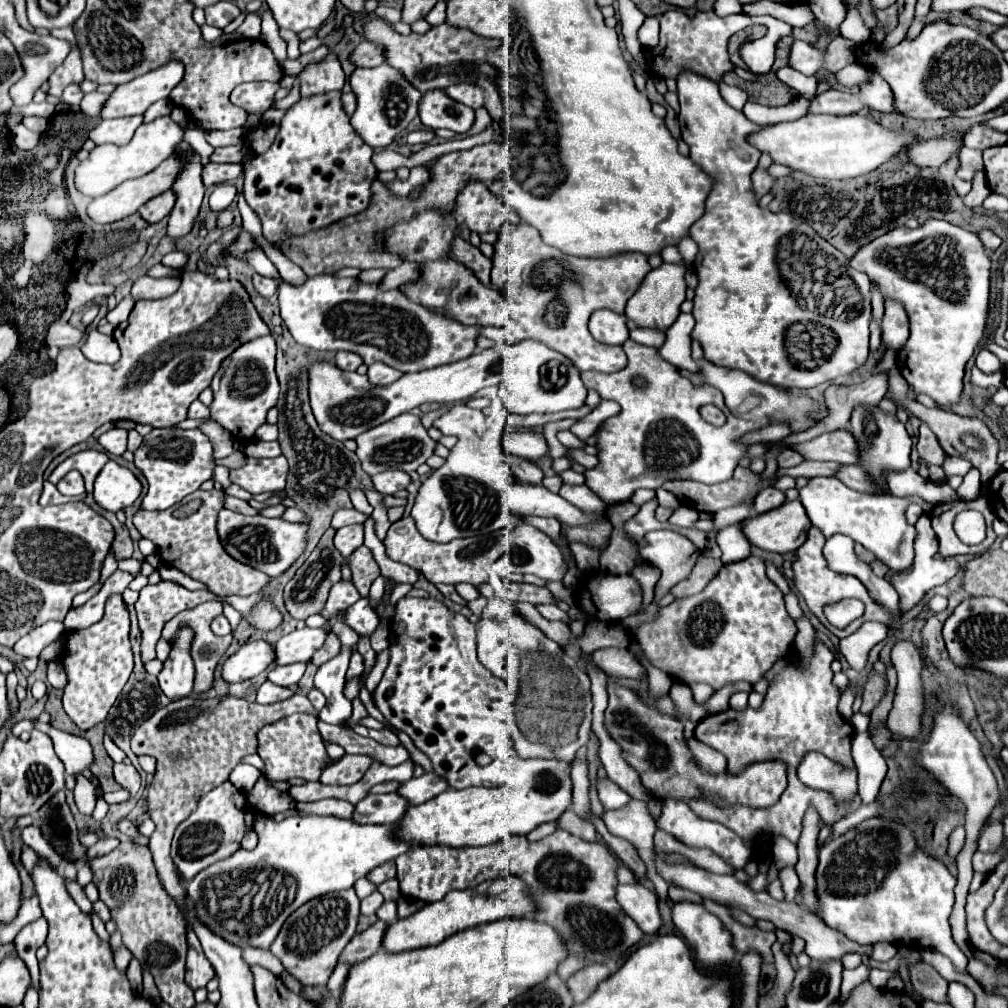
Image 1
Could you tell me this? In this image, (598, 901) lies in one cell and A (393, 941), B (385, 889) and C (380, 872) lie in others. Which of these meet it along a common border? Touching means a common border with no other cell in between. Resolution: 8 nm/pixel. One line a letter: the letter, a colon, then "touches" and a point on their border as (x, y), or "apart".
A: touches (491, 880)
B: touches (399, 885)
C: touches (396, 868)

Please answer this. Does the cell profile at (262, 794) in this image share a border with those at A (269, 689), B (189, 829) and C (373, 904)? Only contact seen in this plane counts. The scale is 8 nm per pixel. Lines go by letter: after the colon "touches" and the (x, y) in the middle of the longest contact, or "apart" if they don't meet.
A: apart
B: touches (250, 802)
C: apart

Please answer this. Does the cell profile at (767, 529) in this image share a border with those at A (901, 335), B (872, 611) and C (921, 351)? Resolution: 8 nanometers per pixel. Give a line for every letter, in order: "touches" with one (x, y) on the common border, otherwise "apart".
A: apart
B: touches (805, 539)
C: apart

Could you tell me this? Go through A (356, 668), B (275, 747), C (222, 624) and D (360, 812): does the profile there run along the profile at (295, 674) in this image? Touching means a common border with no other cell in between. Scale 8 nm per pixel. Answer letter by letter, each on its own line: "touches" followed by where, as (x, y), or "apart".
A: apart
B: apart
C: apart
D: apart

